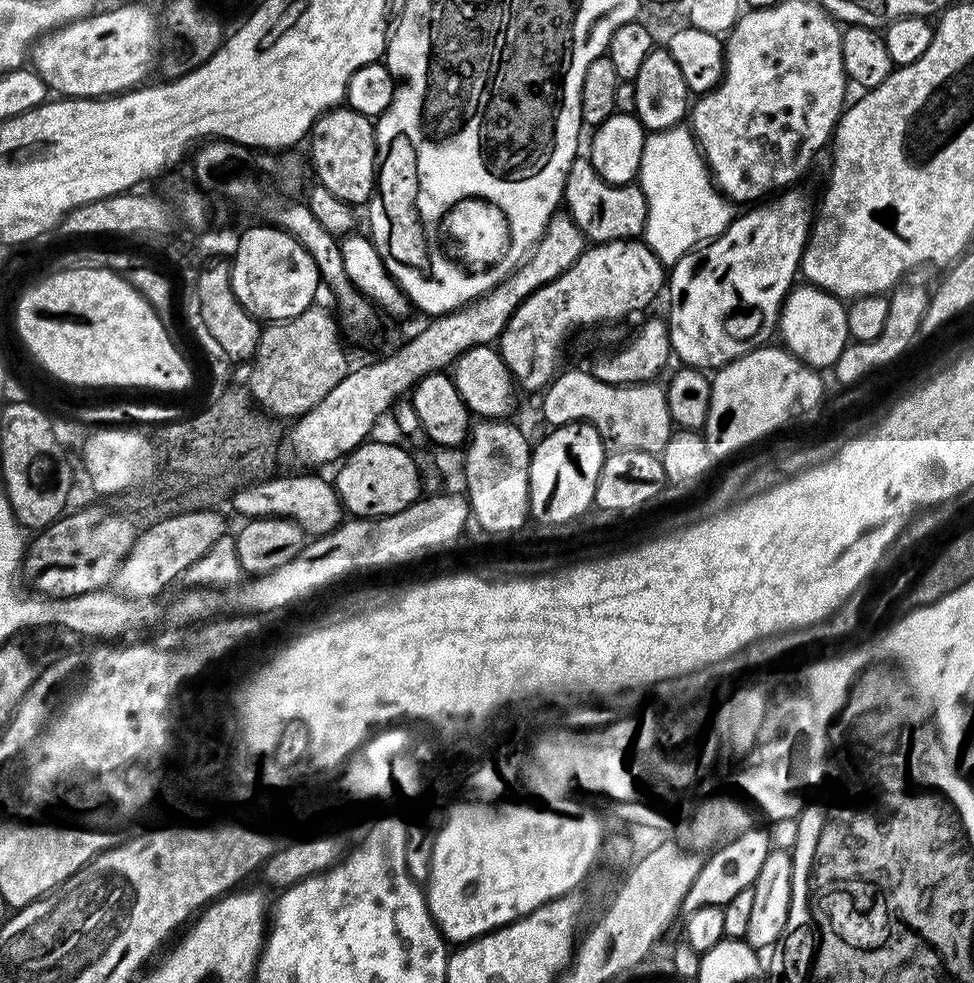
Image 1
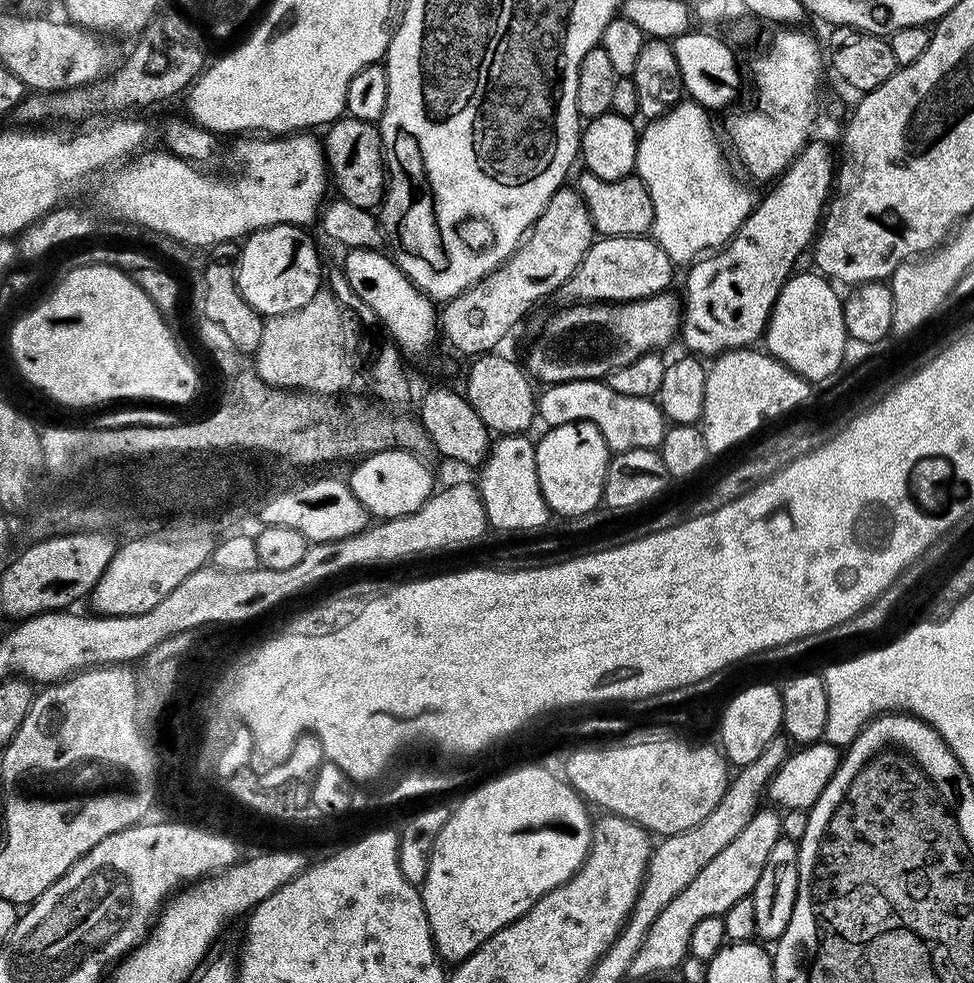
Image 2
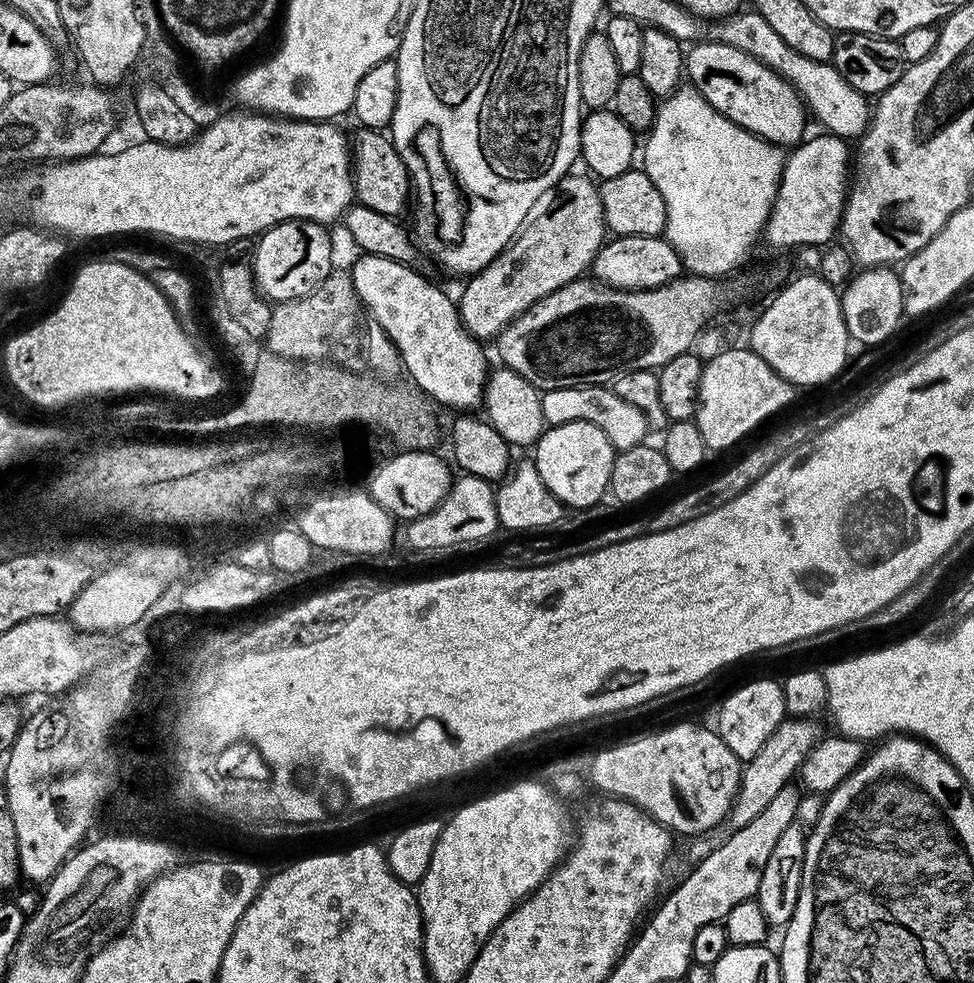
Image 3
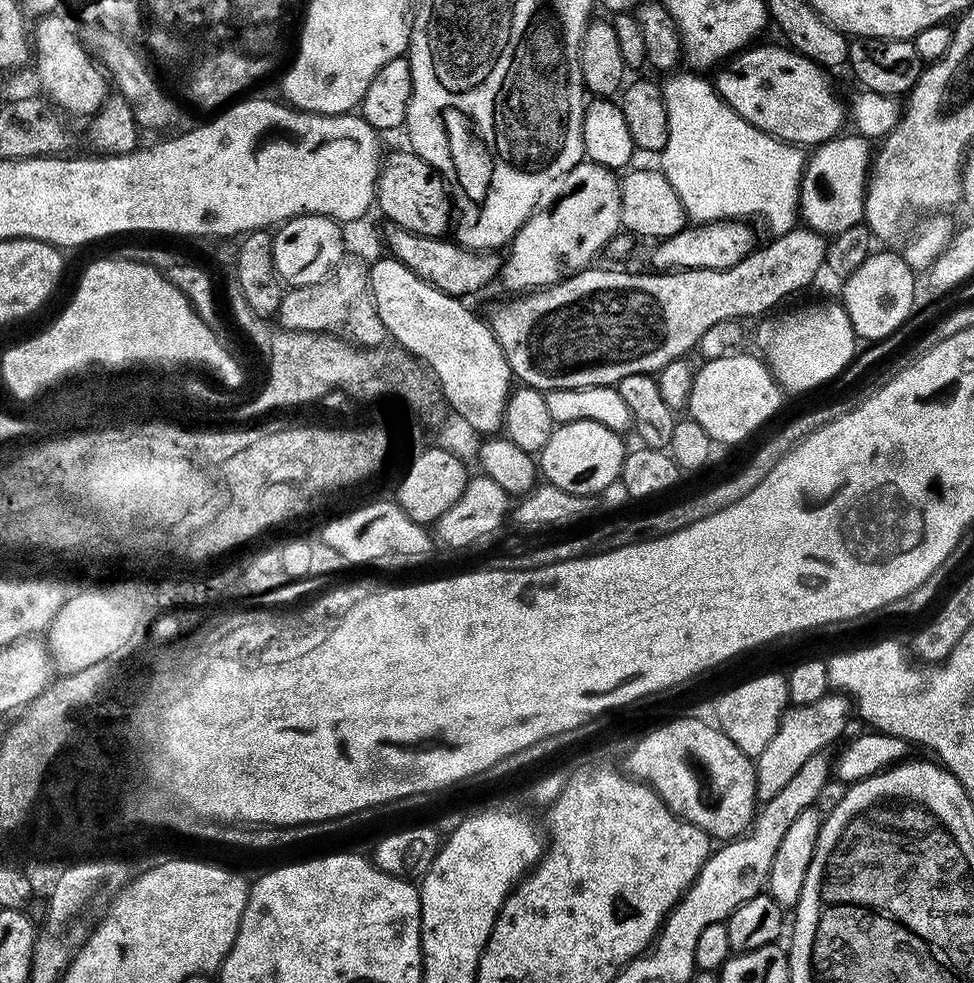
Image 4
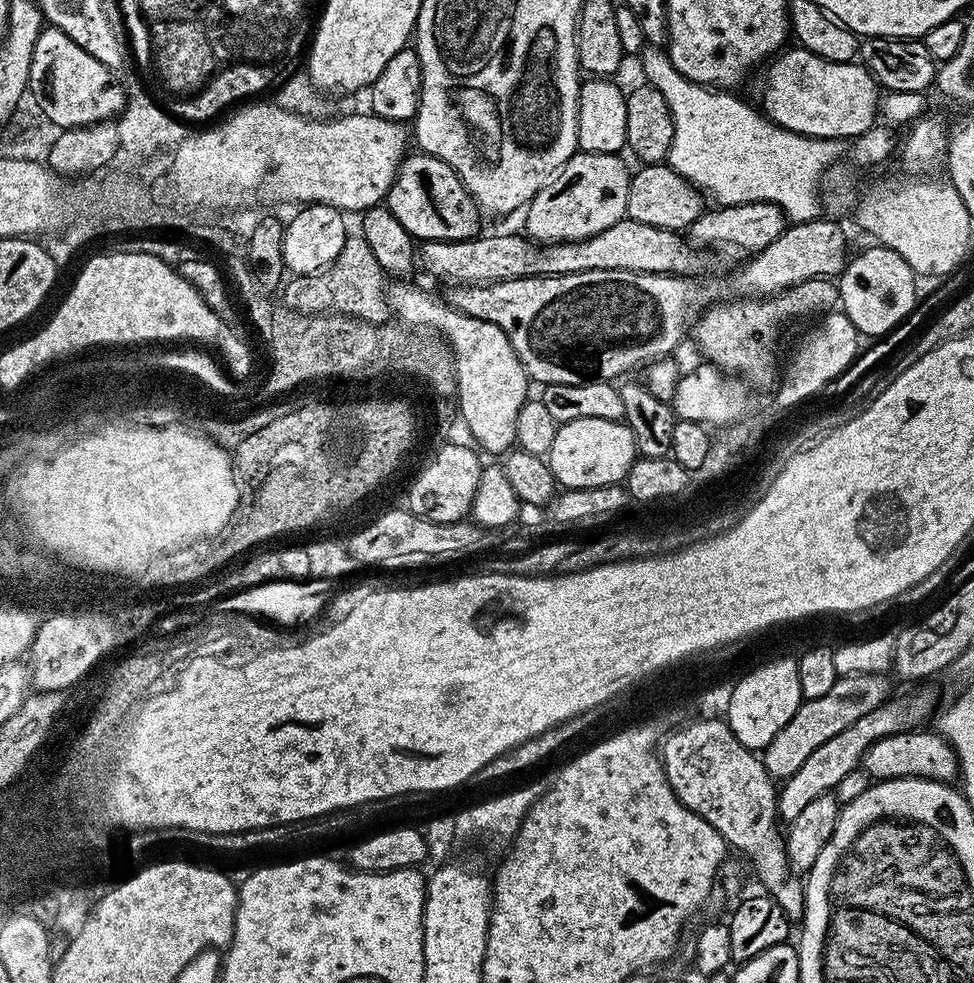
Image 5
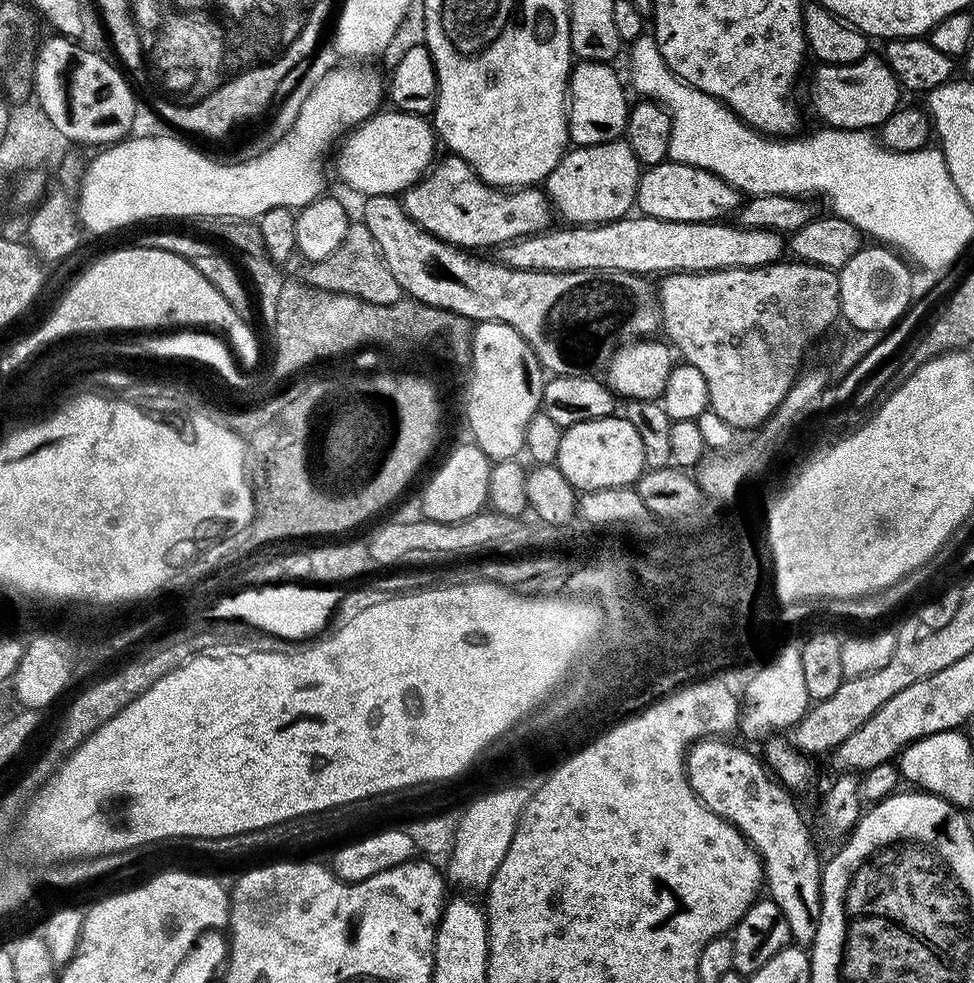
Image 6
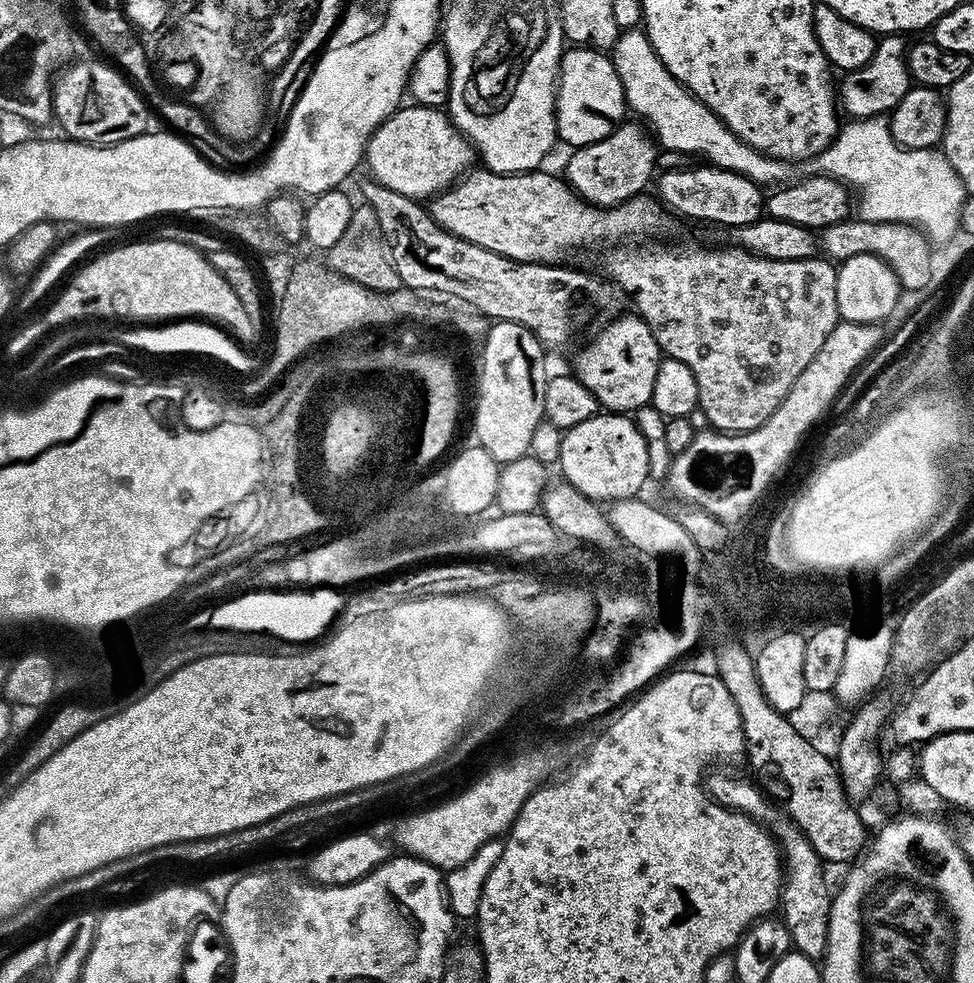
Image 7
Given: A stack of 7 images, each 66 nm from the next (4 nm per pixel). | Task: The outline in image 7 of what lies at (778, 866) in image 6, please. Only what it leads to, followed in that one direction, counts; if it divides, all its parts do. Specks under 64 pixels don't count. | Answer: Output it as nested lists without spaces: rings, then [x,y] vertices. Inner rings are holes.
[[[726,772],[712,773],[707,777],[706,788],[712,799],[725,808],[740,811],[764,826],[769,826],[773,837],[780,843],[784,857],[784,881],[781,891],[780,914],[790,930],[792,945],[800,953],[812,960],[821,961],[828,944],[829,912],[832,909],[832,892],[826,886],[823,860],[794,821],[779,814],[773,801],[761,787],[746,778]]]

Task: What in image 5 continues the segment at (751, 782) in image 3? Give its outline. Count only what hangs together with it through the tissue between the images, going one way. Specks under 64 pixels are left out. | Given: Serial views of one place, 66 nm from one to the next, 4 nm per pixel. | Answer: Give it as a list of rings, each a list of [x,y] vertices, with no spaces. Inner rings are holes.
[[[844,674],[836,679],[834,686],[830,686],[827,694],[822,694],[822,698],[804,700],[794,718],[790,718],[790,722],[786,722],[786,726],[782,726],[782,730],[778,730],[763,749],[763,763],[772,779],[776,782],[788,780],[798,766],[802,766],[802,762],[822,746],[822,742],[830,742],[834,734],[842,734],[842,730],[854,726],[862,714],[870,714],[870,710],[885,703],[884,684],[880,680],[883,679],[876,674]]]

